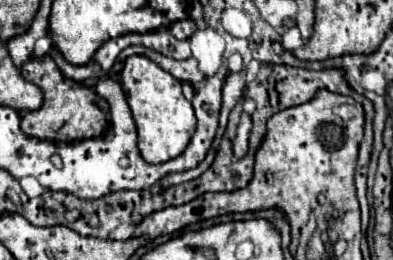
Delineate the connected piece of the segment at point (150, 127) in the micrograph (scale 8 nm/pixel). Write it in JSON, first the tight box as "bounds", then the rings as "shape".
{"bounds":[119,56,197,164],"shape":[[[129,56],[119,82],[137,124],[137,142],[143,160],[159,164],[179,156],[187,148],[197,122],[191,102],[181,92],[181,82],[145,56]]]}

